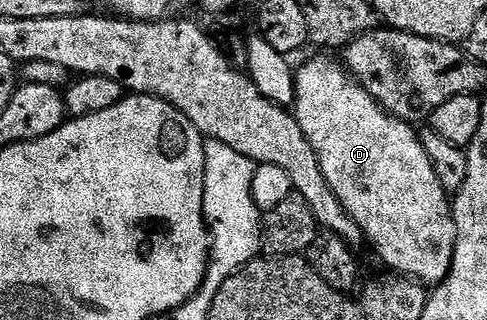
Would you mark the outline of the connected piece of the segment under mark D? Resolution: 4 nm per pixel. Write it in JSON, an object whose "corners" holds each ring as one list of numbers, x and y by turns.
{"corners":[[329,55,317,56,321,57,311,58,302,69,298,68,296,70,295,95,297,97,294,99,291,109,296,116,299,127,303,127,303,135,307,135,307,143,311,143,311,147,315,151,317,162,323,171,323,179,327,179,331,191,335,191,335,199,339,199,339,203,343,203,343,207,351,215,351,219,355,219,355,223,361,229,362,238,366,242,370,241,373,244,374,251,381,256,382,263,389,268,386,270,392,271,397,275,404,275,429,287,440,285,444,281,445,276,448,275,449,268,453,262,453,252,457,242,457,228,453,218,450,194,446,193,444,187,441,186,437,178,437,172,431,167,431,159,427,159,427,151,423,151,418,130,410,122,401,121,398,117,393,117,390,113,387,113,384,107,359,82,353,80,340,60,332,61,329,58,332,56]]}

